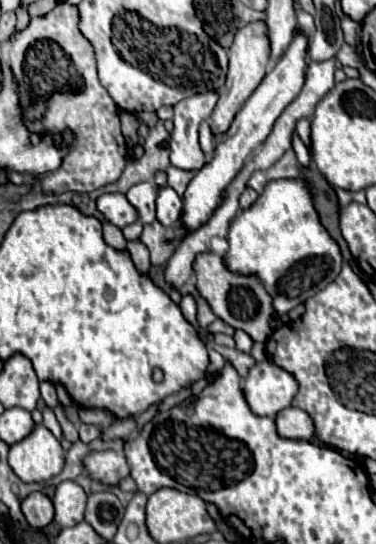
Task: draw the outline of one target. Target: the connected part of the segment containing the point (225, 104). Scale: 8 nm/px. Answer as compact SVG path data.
M255 21L249 23L245 27L241 27L235 35L235 41L231 45L231 55L229 55L229 73L227 73L227 83L221 91L219 103L215 107L215 111L211 113L209 121L211 121L211 133L213 135L221 135L223 131L227 131L227 127L231 125L231 119L237 115L239 107L243 107L243 103L249 99L249 95L255 91L255 87L261 83L261 79L267 75L269 69L269 41L265 37L267 27L263 21Z

